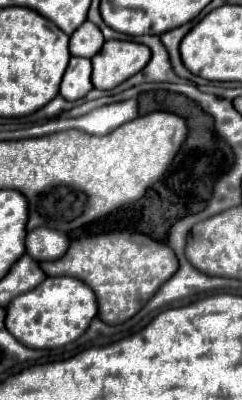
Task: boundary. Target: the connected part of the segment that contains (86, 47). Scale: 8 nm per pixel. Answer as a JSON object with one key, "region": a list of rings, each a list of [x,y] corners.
{"region":[[[86,21],[70,35],[70,53],[76,57],[94,57],[102,43],[104,37],[100,29],[92,21]]]}

